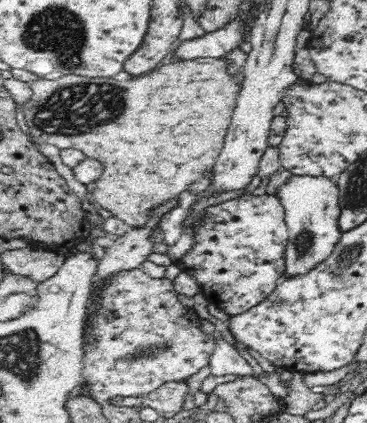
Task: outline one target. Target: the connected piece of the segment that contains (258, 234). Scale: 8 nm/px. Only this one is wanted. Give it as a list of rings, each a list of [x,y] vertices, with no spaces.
[[[241,195],[205,209],[204,219],[194,233],[195,245],[175,265],[197,281],[209,303],[214,303],[230,316],[239,315],[267,299],[277,284],[287,276],[284,251],[288,239],[284,207],[277,195]]]

